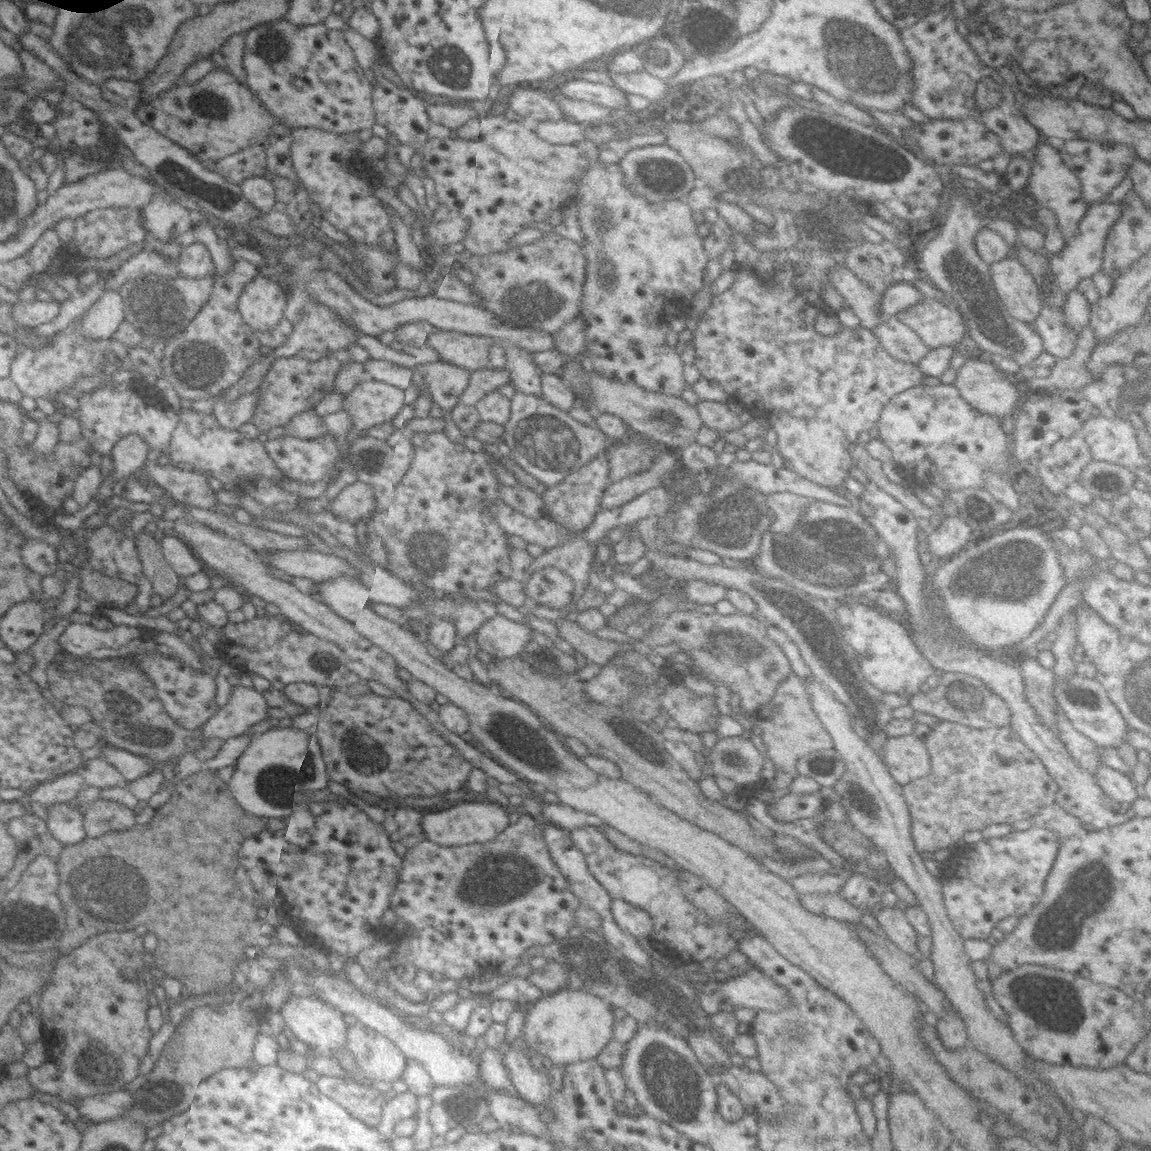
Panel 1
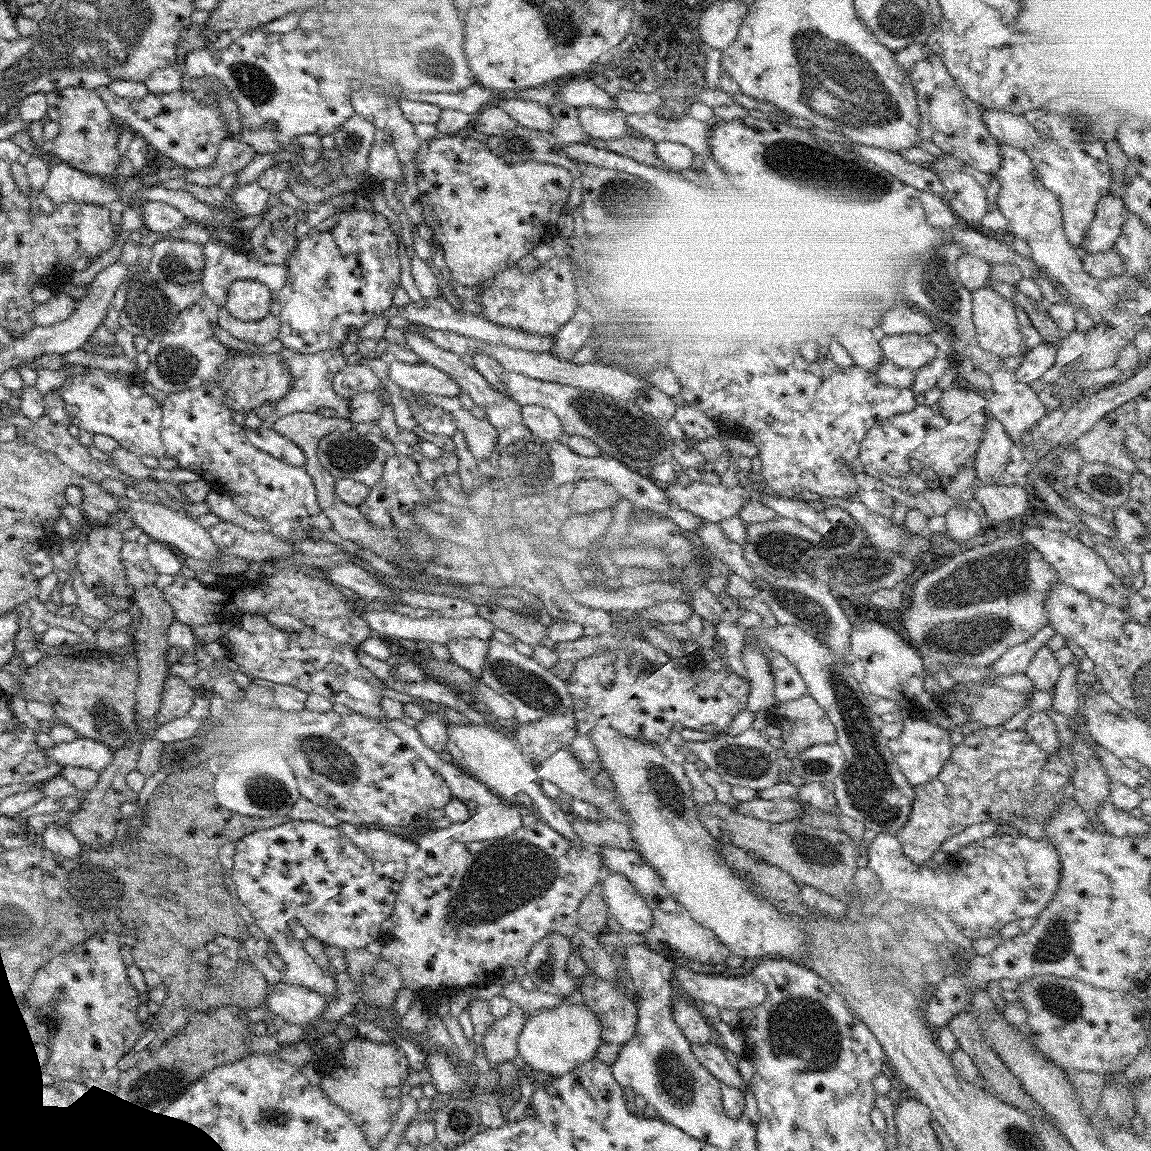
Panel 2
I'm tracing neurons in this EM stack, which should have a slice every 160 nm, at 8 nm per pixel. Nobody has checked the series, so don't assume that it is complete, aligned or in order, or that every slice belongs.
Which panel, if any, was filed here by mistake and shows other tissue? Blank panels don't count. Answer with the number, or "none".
none

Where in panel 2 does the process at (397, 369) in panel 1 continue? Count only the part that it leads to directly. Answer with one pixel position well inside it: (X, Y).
(420, 378)

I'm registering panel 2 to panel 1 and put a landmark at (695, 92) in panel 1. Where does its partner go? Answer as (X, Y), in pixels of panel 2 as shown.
(678, 115)

